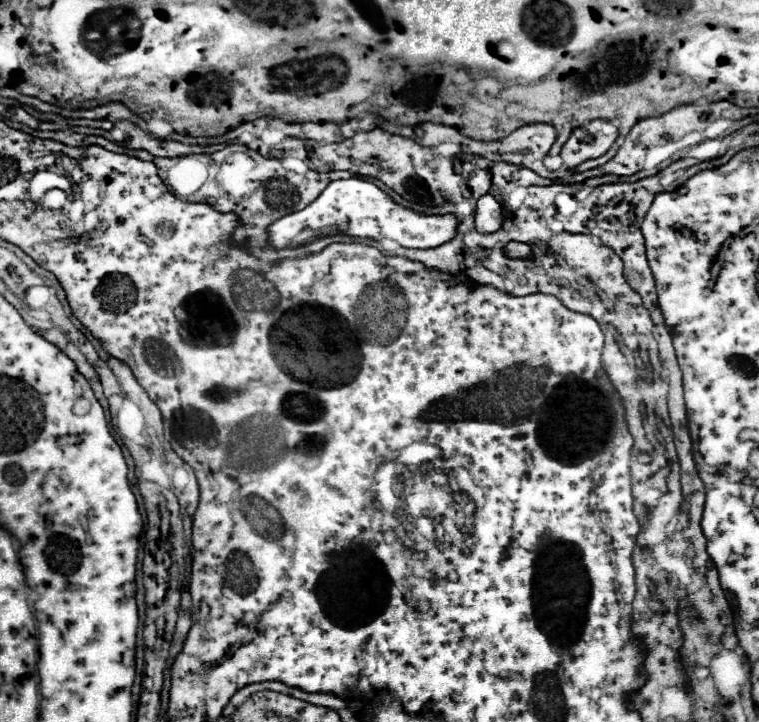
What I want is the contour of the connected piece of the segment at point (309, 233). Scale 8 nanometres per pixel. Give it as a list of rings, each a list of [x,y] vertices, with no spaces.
[[[349,178],[349,180],[335,180],[331,182],[321,196],[311,202],[307,208],[287,214],[283,218],[279,218],[277,222],[273,222],[267,228],[267,248],[271,250],[283,250],[283,248],[297,248],[303,244],[309,244],[317,238],[323,236],[333,236],[333,234],[345,234],[345,236],[353,236],[353,238],[371,238],[381,242],[383,238],[391,238],[397,244],[405,246],[405,248],[437,248],[441,244],[445,244],[447,240],[451,240],[457,232],[457,218],[453,216],[419,216],[413,210],[407,210],[399,204],[395,204],[385,192],[381,192],[371,180],[363,180],[363,178]]]

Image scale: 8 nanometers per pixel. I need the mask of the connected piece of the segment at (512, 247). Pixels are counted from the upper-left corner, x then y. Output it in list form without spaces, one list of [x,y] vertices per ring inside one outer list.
[[[511,242],[507,246],[507,254],[511,258],[529,258],[531,256],[531,248],[529,244],[521,244],[521,242]]]

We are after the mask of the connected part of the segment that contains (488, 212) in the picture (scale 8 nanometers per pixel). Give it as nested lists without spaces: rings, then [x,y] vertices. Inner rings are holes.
[[[481,196],[477,200],[477,210],[475,210],[475,228],[477,232],[491,234],[497,232],[503,224],[503,208],[493,196]]]

